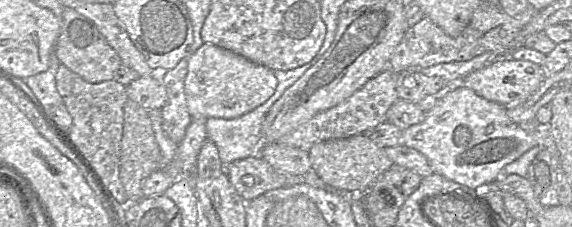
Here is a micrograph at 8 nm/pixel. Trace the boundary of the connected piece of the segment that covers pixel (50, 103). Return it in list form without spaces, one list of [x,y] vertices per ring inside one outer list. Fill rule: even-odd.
[[[53,51],[48,70],[23,79],[38,99],[37,102],[40,102],[44,107],[55,107],[63,104],[55,81],[55,75],[60,65],[61,63]]]

